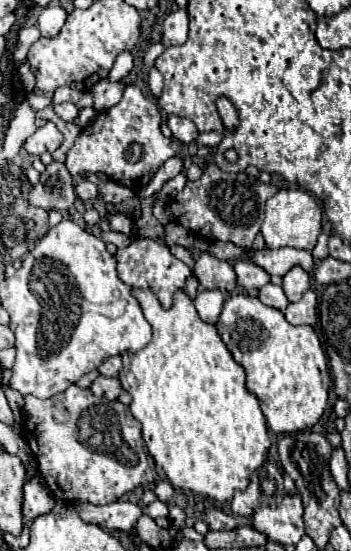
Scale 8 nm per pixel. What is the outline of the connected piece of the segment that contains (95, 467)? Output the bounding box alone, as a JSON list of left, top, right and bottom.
[25,386,157,506]

